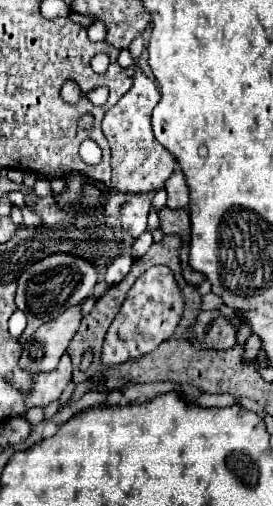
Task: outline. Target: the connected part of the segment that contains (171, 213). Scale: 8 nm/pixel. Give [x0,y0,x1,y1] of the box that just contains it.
[158,208,190,246]

